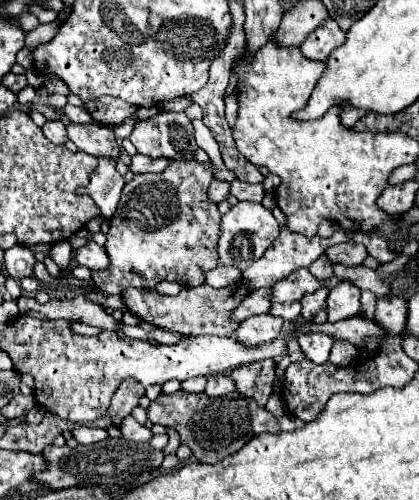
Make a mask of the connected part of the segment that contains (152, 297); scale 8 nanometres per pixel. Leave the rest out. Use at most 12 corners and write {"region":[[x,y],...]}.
{"region":[[243,283],[183,287],[175,297],[131,287],[133,315],[181,335],[227,335]]}

